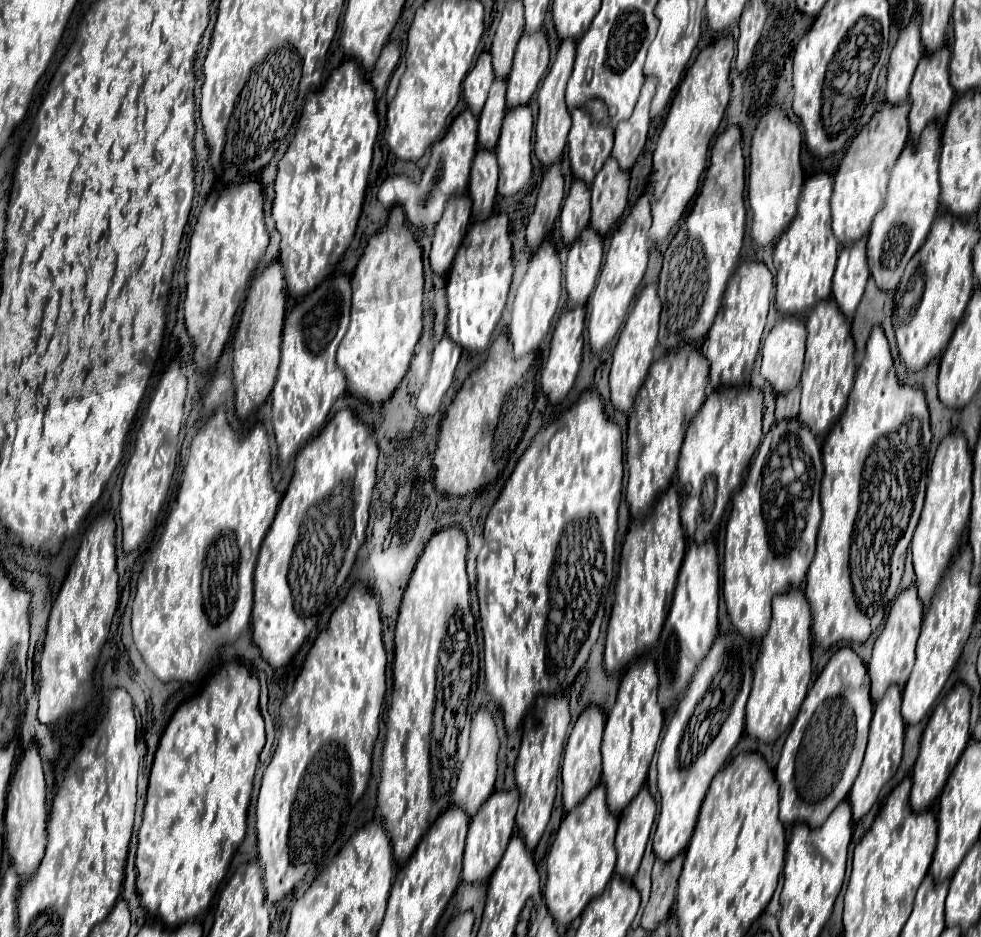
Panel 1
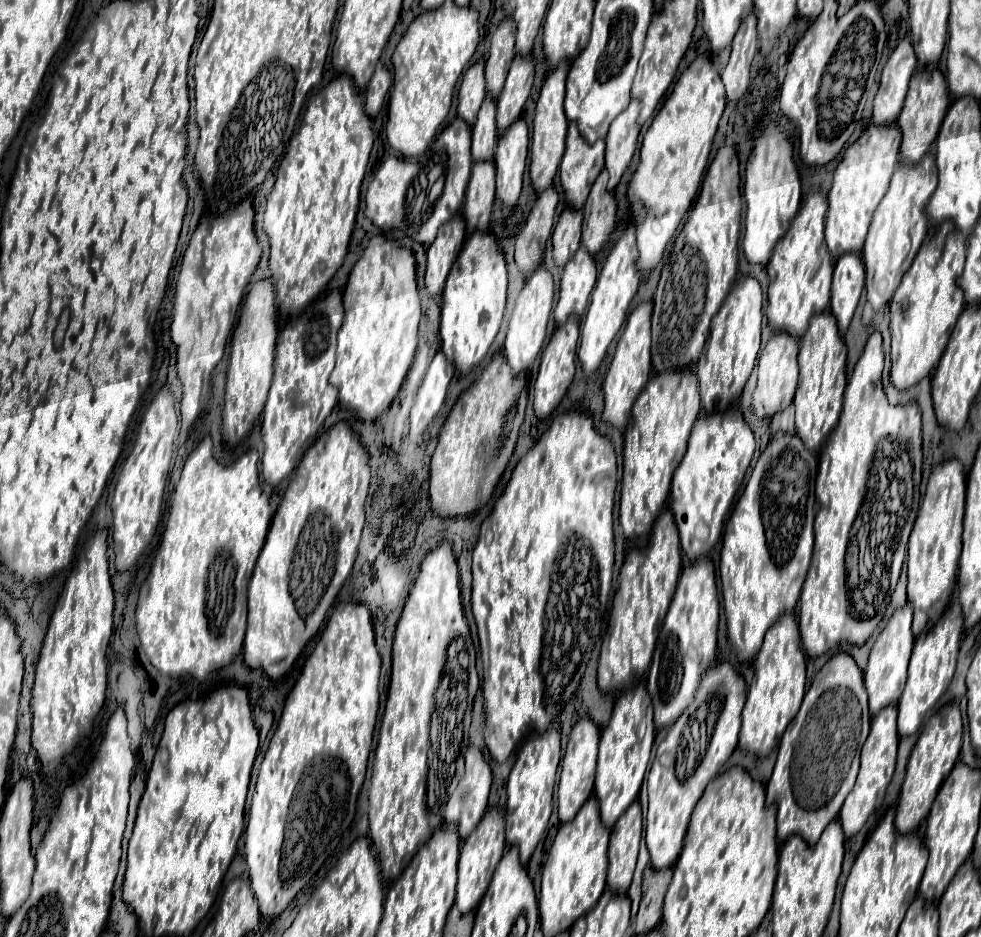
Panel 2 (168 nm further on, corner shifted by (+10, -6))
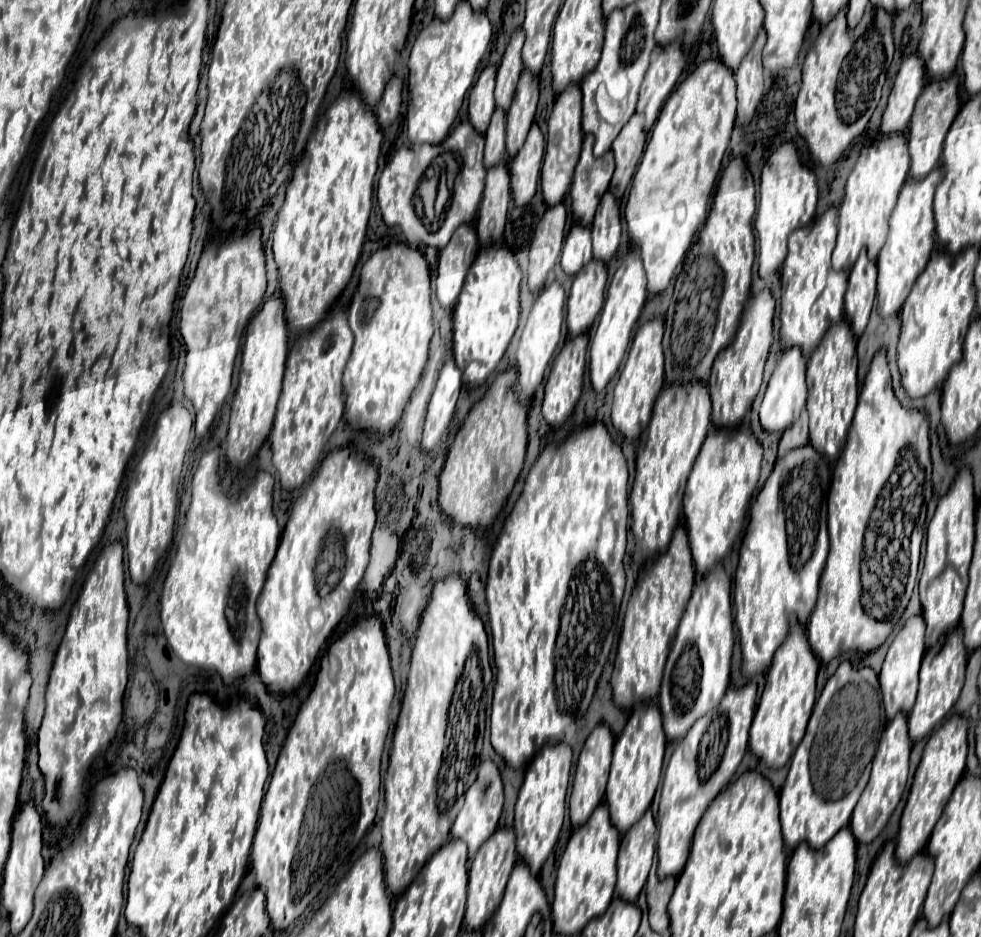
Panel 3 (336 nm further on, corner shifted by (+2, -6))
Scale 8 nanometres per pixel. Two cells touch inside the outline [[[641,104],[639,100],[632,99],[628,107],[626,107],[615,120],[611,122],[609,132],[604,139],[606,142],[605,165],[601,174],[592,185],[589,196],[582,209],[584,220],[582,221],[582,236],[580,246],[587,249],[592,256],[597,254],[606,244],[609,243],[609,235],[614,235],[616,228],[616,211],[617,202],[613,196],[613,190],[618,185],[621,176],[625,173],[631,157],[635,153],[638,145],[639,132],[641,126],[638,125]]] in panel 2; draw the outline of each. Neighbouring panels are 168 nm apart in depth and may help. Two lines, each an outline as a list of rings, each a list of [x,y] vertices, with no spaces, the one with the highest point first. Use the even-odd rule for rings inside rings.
[[[632,99],[628,107],[611,122],[604,139],[606,142],[604,168],[608,171],[606,189],[609,192],[613,192],[618,185],[637,149],[637,138],[641,131],[641,126],[638,125],[640,109],[640,101]]]
[[[603,168],[592,185],[589,196],[582,209],[582,236],[580,246],[592,256],[609,243],[609,235],[616,228],[617,202],[607,188],[608,171]]]

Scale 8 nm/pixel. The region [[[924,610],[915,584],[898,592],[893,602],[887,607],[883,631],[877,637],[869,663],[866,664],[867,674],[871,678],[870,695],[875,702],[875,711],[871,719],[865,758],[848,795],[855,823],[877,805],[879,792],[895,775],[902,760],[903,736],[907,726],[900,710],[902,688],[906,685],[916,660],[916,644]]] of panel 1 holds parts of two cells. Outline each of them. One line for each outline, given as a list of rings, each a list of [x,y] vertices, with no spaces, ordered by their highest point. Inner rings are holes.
[[[915,584],[898,592],[893,602],[888,605],[883,631],[877,637],[869,663],[866,664],[867,674],[871,678],[870,695],[873,702],[881,700],[885,690],[891,685],[897,684],[902,688],[906,685],[916,660],[916,644],[924,610]]]
[[[893,684],[885,690],[881,700],[874,703],[874,713],[869,729],[869,742],[867,743],[863,764],[858,771],[857,778],[851,786],[848,802],[852,811],[854,822],[859,822],[865,814],[878,803],[879,792],[897,772],[902,760],[904,746],[904,732],[907,724],[901,716],[902,687]]]

